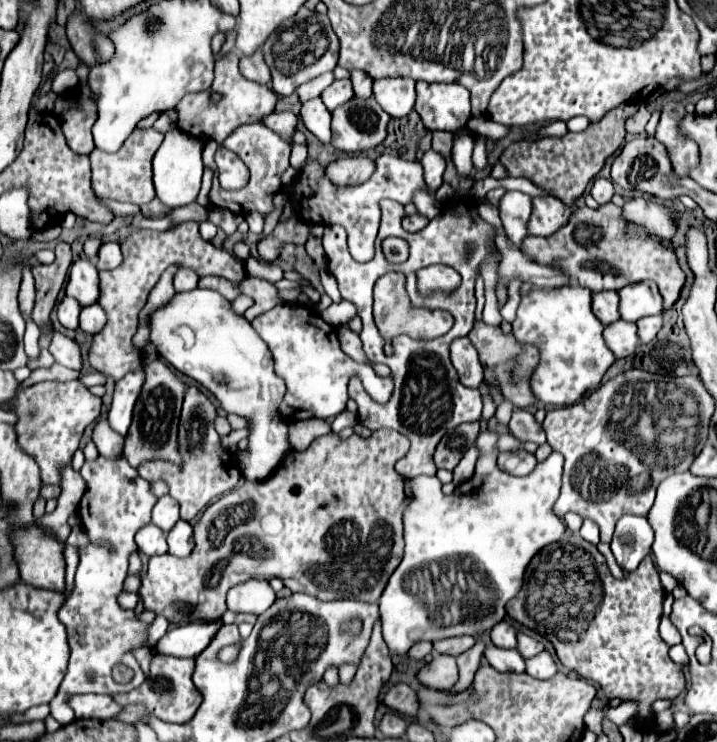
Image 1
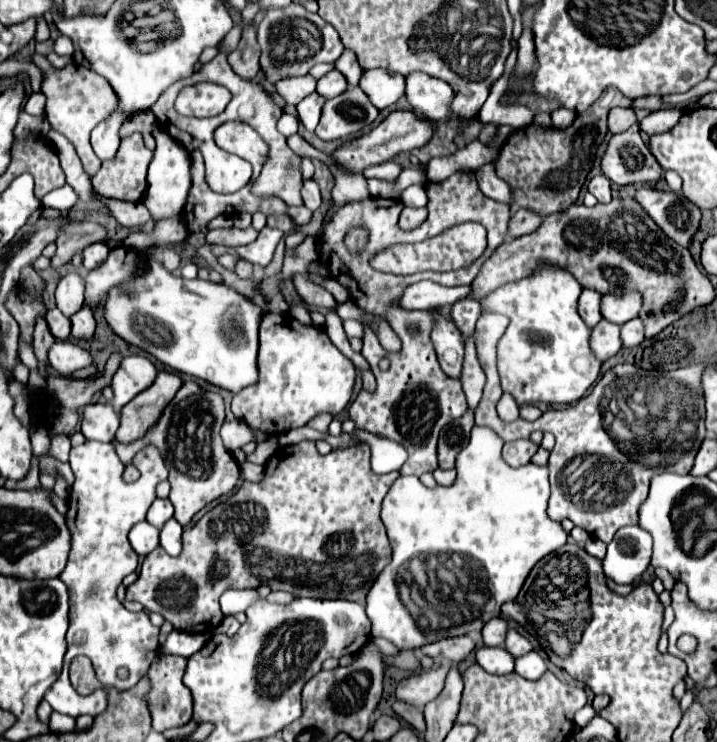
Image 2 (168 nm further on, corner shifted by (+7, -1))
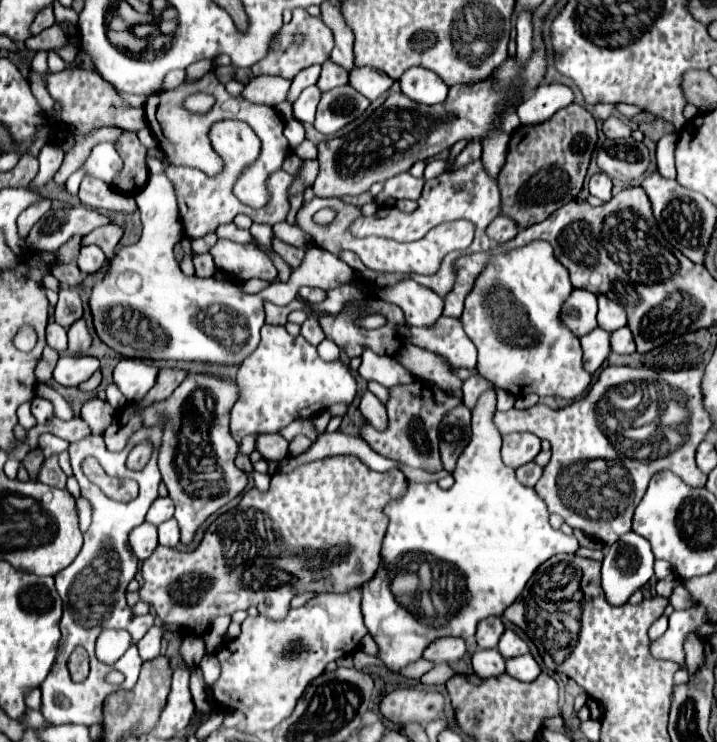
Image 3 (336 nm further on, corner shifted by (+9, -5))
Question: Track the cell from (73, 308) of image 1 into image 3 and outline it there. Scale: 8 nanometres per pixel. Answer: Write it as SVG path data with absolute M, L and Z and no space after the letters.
M50 322L48 328L46 328L46 342L48 342L48 346L54 348L56 352L60 352L60 354L66 352L66 344L68 344L68 340L66 340L66 330L64 330L60 324Z

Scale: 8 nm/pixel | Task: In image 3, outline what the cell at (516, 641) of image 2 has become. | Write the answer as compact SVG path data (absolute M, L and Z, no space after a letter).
M506 630L498 642L498 650L504 658L514 658L514 656L522 656L528 652L528 644L516 636L512 630Z

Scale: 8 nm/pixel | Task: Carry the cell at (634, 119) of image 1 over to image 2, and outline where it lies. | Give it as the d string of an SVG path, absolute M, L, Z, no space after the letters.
M614 108L608 114L608 128L612 134L626 132L636 122L636 112L632 108Z

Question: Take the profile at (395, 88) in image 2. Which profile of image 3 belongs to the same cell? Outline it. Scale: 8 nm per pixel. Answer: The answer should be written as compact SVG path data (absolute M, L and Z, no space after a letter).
M352 68L350 72L350 86L364 94L368 100L382 96L392 86L392 82L394 80L390 76L384 76L384 72L374 68Z

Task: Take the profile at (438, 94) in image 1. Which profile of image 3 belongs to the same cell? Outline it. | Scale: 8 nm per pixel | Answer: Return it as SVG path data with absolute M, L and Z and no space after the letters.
M420 66L408 68L404 76L400 76L398 84L408 98L420 104L438 104L448 94L448 86L444 84L444 80L440 80L440 76L432 70Z

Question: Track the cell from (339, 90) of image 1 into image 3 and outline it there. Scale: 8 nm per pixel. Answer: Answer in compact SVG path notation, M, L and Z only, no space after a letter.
M326 60L322 64L322 74L318 78L318 88L322 92L332 90L336 86L344 86L348 84L348 72L344 68L340 68L338 64L332 64L332 60Z

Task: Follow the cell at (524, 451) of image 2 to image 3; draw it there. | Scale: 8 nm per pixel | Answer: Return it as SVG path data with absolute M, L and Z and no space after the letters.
M512 432L510 436L502 436L502 462L510 468L520 468L536 458L540 452L540 438L528 432Z

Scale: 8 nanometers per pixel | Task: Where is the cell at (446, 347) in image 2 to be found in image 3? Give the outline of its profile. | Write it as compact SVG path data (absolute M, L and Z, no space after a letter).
M400 280L392 288L378 292L382 300L388 300L402 308L406 324L410 326L430 326L442 316L444 300L430 288L416 284L414 280Z

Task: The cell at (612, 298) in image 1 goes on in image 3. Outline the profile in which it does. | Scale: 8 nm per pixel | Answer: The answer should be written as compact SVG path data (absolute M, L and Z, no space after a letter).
M574 290L562 304L560 320L564 326L568 326L570 332L574 332L580 338L598 326L596 312L596 294L588 290Z

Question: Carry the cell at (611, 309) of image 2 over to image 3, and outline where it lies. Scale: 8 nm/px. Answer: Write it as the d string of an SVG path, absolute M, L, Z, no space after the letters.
M598 296L598 326L606 332L614 332L616 328L626 326L626 312L620 304L608 300L606 296Z

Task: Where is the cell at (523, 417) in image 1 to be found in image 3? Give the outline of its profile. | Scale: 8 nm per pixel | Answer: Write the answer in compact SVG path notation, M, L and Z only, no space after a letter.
M498 390L496 394L498 394L498 406L496 406L496 410L506 412L506 410L510 410L510 408L514 406L516 396L512 396L512 394L510 394L510 392L506 392L506 390Z

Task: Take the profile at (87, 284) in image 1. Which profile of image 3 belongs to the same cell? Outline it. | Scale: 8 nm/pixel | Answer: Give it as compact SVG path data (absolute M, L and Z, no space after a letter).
M64 288L60 292L60 300L56 304L56 312L54 312L54 320L64 326L70 328L72 322L76 322L78 318L82 318L82 302L78 292Z

